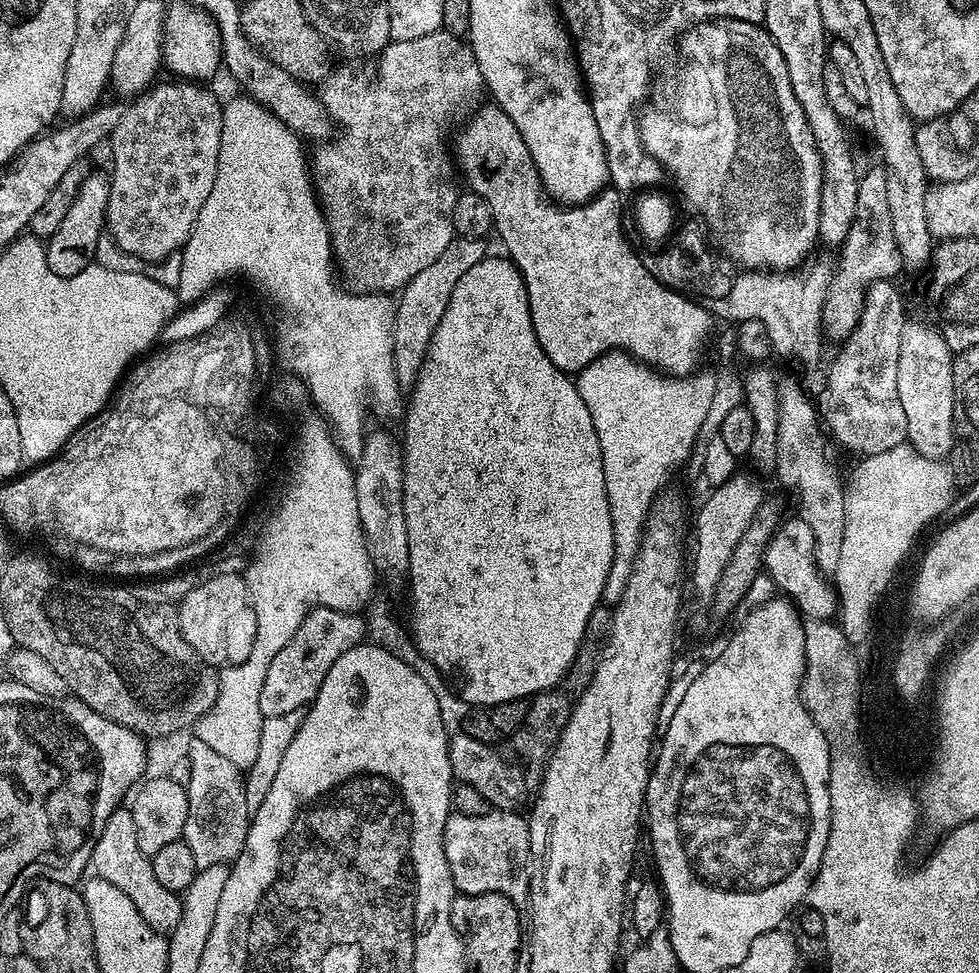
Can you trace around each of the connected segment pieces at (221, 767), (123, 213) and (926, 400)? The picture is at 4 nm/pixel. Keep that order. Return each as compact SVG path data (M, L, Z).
M193 739L190 746L190 774L188 789L188 817L184 827L183 841L194 854L199 869L231 865L240 855L246 842L250 813L246 806L245 773L230 758L224 758L206 742Z
M156 82L147 90L140 93L128 104L122 122L115 126L111 137L112 172L110 171L110 202L108 203L108 219L106 221L107 235L111 236L116 245L126 254L134 254L149 262L165 260L170 254L181 251L187 239L194 230L194 224L202 206L206 206L206 198L210 198L210 190L214 190L214 178L218 174L218 154L220 153L220 135L222 134L222 100L219 100L210 89L200 82L176 82L180 84L160 84Z
M905 323L902 330L902 346L898 350L898 398L902 398L902 410L906 410L907 441L917 448L918 454L937 462L951 457L954 443L954 425L952 423L952 415L954 414L953 359L954 353L944 341L944 333L939 327L931 328L928 324Z

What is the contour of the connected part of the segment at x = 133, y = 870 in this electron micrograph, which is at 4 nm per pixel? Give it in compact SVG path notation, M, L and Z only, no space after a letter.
M127 807L117 808L106 822L106 826L100 831L100 836L92 851L91 867L94 872L96 868L95 875L99 879L114 882L114 886L118 886L118 890L122 890L134 902L142 918L150 927L155 928L159 933L168 934L178 926L182 918L184 901L177 893L171 892L162 886L161 882L158 882L150 857L142 854L138 846L134 818Z

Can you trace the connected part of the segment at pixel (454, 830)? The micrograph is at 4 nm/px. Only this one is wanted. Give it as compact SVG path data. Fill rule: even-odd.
M489 810L481 816L467 816L457 811L449 815L444 827L444 849L457 893L502 894L516 908L529 907L534 875L532 847L527 819L520 814L516 810Z

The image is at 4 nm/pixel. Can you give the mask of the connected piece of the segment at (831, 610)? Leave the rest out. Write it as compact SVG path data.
M793 518L777 527L764 551L764 568L766 576L768 572L769 578L784 591L781 593L792 600L808 620L832 620L837 615L837 592L816 565L814 530L810 530L804 520Z

